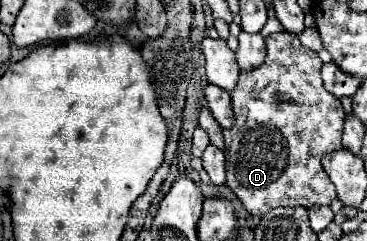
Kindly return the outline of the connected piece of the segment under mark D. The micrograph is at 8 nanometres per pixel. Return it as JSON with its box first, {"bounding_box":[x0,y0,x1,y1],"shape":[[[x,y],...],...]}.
{"bounding_box":[223,32,345,216],"shape":[[[279,32],[279,34],[271,34],[265,38],[267,42],[267,56],[265,62],[253,70],[253,72],[241,72],[235,90],[231,92],[231,104],[233,104],[233,112],[235,112],[235,126],[229,130],[223,130],[225,136],[225,156],[227,156],[227,186],[235,192],[235,196],[241,200],[241,204],[253,214],[253,216],[265,216],[269,210],[279,208],[279,206],[323,206],[323,204],[331,204],[331,200],[335,198],[335,188],[333,182],[329,180],[329,176],[325,176],[325,170],[321,168],[321,158],[329,152],[335,152],[341,148],[341,134],[343,134],[343,122],[345,122],[345,114],[341,108],[341,102],[331,96],[329,92],[325,92],[323,88],[323,80],[321,80],[321,66],[323,62],[319,60],[319,56],[301,46],[297,36],[289,36],[287,32]]]}

